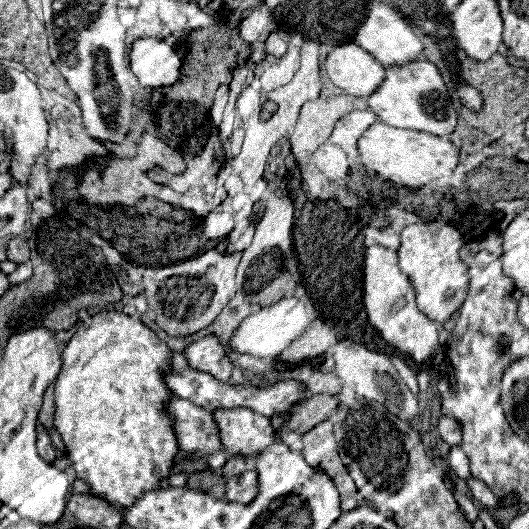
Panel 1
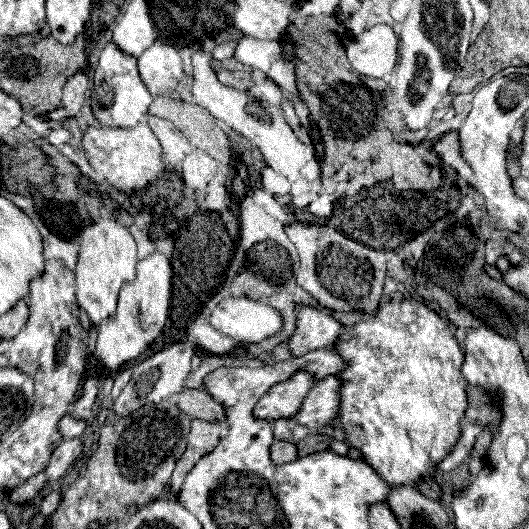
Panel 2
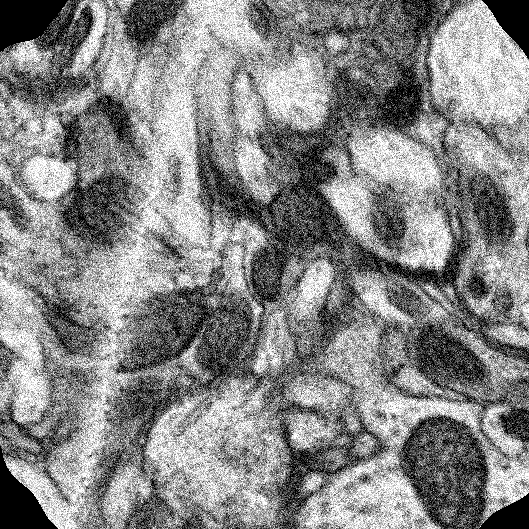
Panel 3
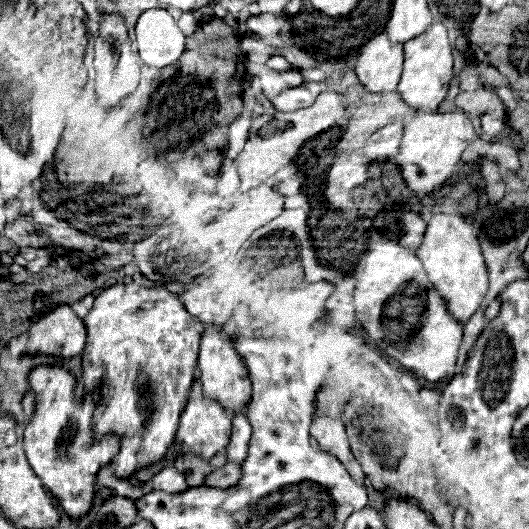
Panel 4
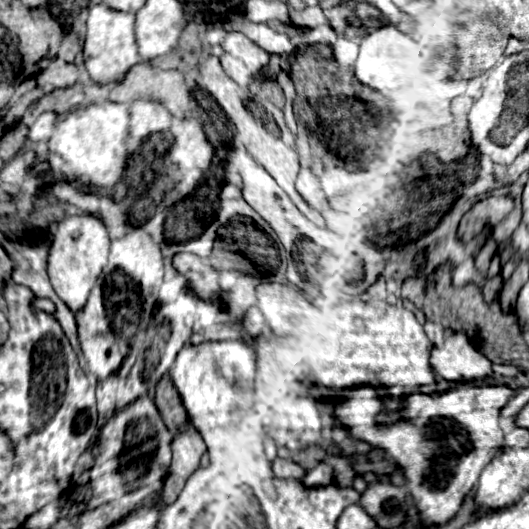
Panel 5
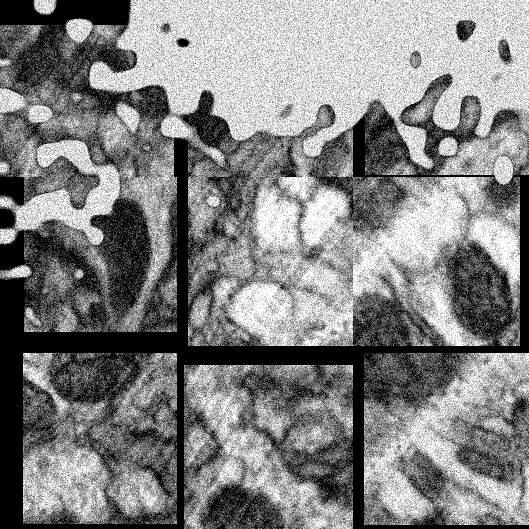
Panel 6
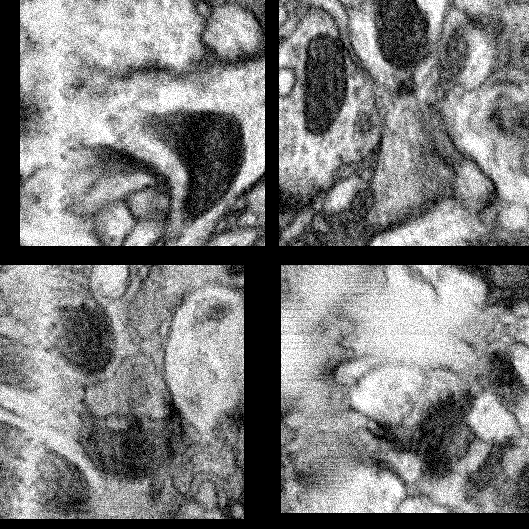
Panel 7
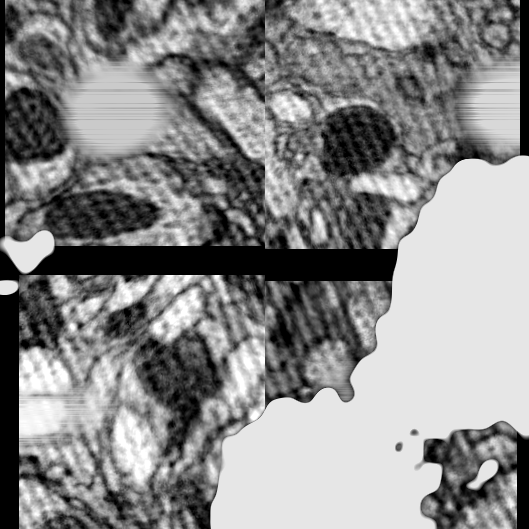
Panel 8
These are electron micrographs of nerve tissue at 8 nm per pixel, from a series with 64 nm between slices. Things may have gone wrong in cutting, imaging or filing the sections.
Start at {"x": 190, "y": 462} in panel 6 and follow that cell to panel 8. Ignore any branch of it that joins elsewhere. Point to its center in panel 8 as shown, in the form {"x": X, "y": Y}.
{"x": 173, "y": 78}

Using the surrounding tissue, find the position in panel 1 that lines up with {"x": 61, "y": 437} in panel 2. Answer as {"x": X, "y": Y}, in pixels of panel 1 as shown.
{"x": 463, "y": 440}

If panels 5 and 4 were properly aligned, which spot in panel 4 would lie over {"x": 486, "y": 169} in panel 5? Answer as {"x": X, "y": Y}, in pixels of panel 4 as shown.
{"x": 36, "y": 195}

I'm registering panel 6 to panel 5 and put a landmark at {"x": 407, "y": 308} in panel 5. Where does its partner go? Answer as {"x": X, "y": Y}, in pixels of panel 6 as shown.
{"x": 94, "y": 448}

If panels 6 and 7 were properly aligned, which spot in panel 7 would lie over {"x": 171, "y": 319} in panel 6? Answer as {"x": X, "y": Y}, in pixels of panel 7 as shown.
{"x": 252, "y": 225}

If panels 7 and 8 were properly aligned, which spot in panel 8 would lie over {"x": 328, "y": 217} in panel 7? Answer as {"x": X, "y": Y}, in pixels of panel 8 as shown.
{"x": 234, "y": 194}

